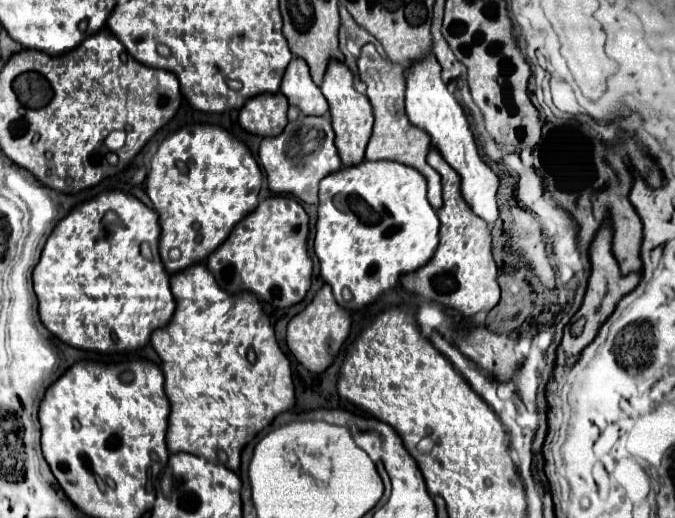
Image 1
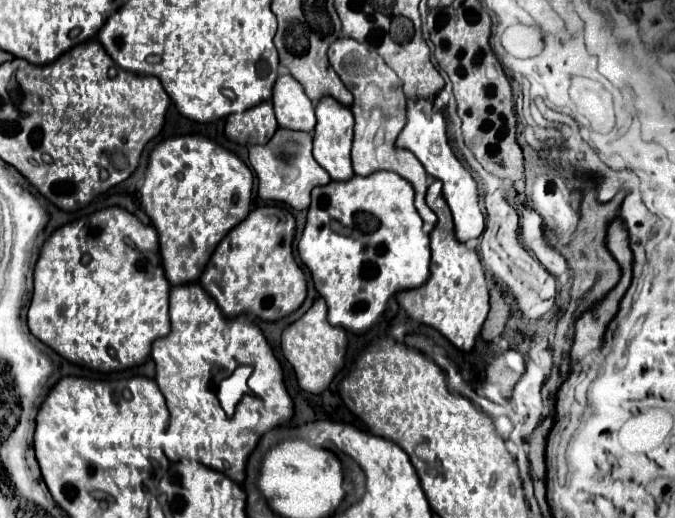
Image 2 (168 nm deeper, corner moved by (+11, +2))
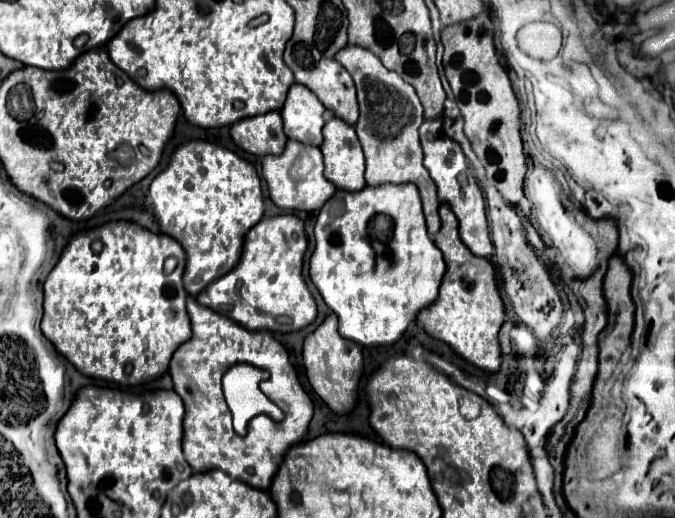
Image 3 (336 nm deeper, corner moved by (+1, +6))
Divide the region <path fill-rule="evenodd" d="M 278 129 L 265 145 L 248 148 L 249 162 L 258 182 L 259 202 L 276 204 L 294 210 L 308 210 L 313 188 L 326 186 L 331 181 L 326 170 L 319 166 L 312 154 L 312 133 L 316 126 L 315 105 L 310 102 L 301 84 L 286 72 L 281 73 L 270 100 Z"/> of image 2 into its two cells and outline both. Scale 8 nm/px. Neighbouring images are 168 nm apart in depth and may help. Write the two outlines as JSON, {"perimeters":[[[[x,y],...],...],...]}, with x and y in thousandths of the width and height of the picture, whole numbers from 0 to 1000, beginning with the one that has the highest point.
{"perimeters":[[[[424,139],[416,141],[400,193],[412,247],[464,257],[468,243],[467,203],[446,162]]],[[[412,247],[393,280],[367,286],[369,313],[382,351],[384,390],[409,394],[436,405],[456,405],[464,363],[483,359],[490,349],[483,328],[473,320],[462,297],[462,257]]]]}

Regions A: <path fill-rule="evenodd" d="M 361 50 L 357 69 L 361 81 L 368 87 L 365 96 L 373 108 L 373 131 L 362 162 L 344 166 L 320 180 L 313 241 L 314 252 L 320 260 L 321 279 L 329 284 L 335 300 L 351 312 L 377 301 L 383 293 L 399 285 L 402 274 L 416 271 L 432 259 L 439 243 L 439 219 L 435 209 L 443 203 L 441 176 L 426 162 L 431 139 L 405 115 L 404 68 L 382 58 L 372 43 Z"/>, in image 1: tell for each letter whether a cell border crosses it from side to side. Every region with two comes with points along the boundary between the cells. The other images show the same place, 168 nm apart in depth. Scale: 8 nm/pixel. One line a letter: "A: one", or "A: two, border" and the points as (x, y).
A: two, border (364, 159), (394, 159), (408, 166), (415, 167), (426, 180), (426, 198), (434, 209)

